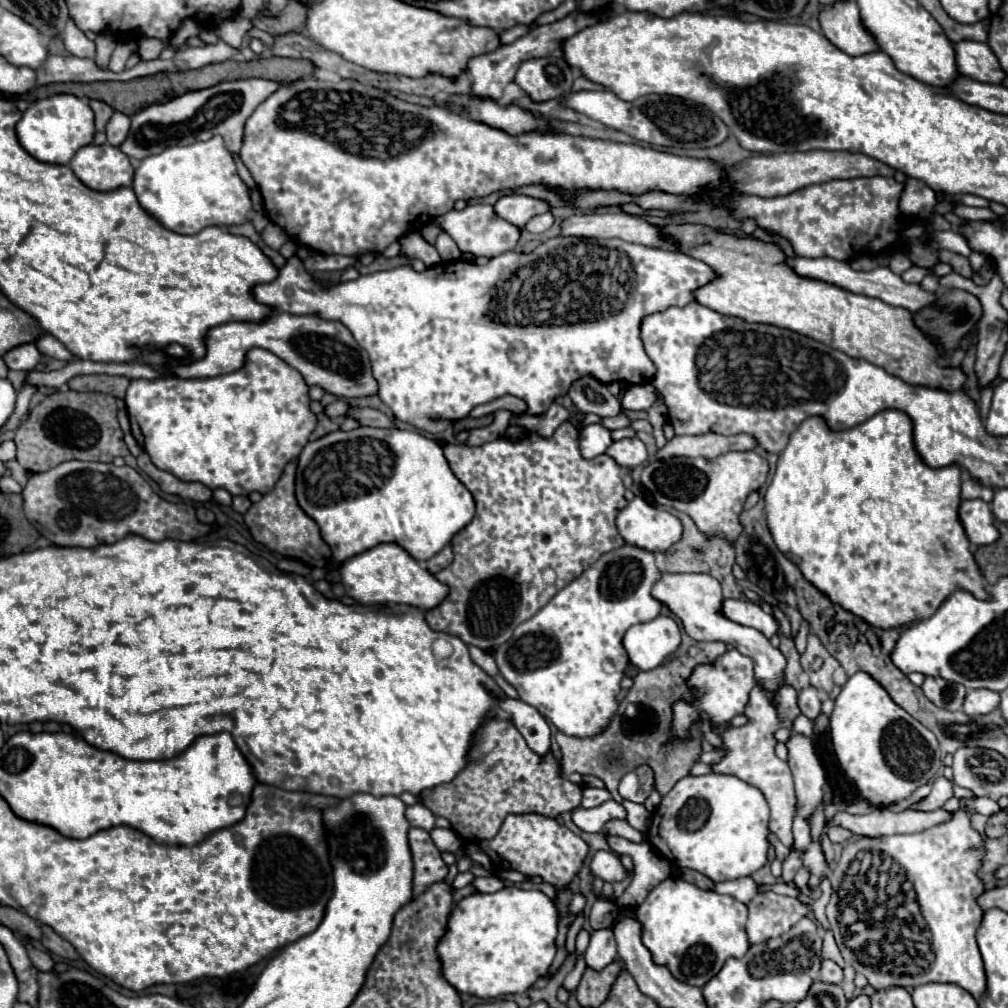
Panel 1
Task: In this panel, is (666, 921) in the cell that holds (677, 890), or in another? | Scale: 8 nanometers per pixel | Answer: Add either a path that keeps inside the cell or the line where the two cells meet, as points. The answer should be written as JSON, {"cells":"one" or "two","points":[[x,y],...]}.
{"cells":"one","points":[[666,905]]}

